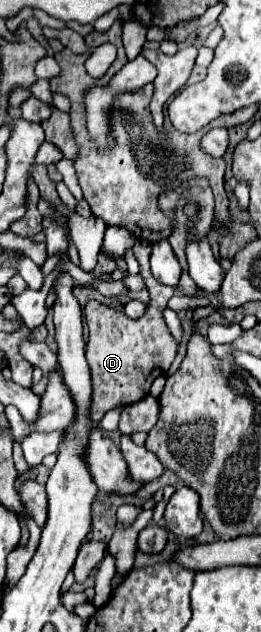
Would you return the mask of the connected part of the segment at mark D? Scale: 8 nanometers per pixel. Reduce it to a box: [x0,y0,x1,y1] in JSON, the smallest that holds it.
[83,241,177,421]

